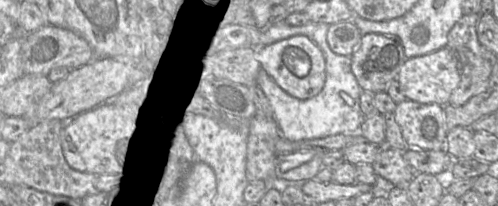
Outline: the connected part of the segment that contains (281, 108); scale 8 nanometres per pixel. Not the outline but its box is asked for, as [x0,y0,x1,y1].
[255,21,364,141]

